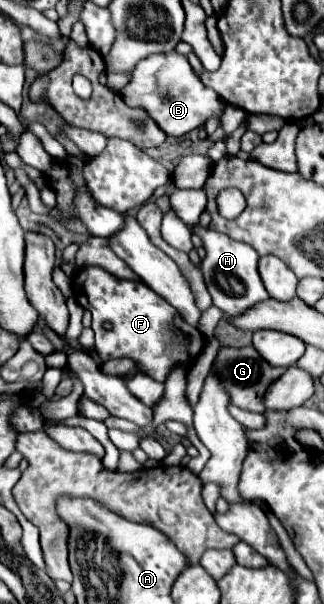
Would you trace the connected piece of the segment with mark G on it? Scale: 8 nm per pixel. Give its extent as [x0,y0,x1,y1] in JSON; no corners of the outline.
[213,347,285,413]

